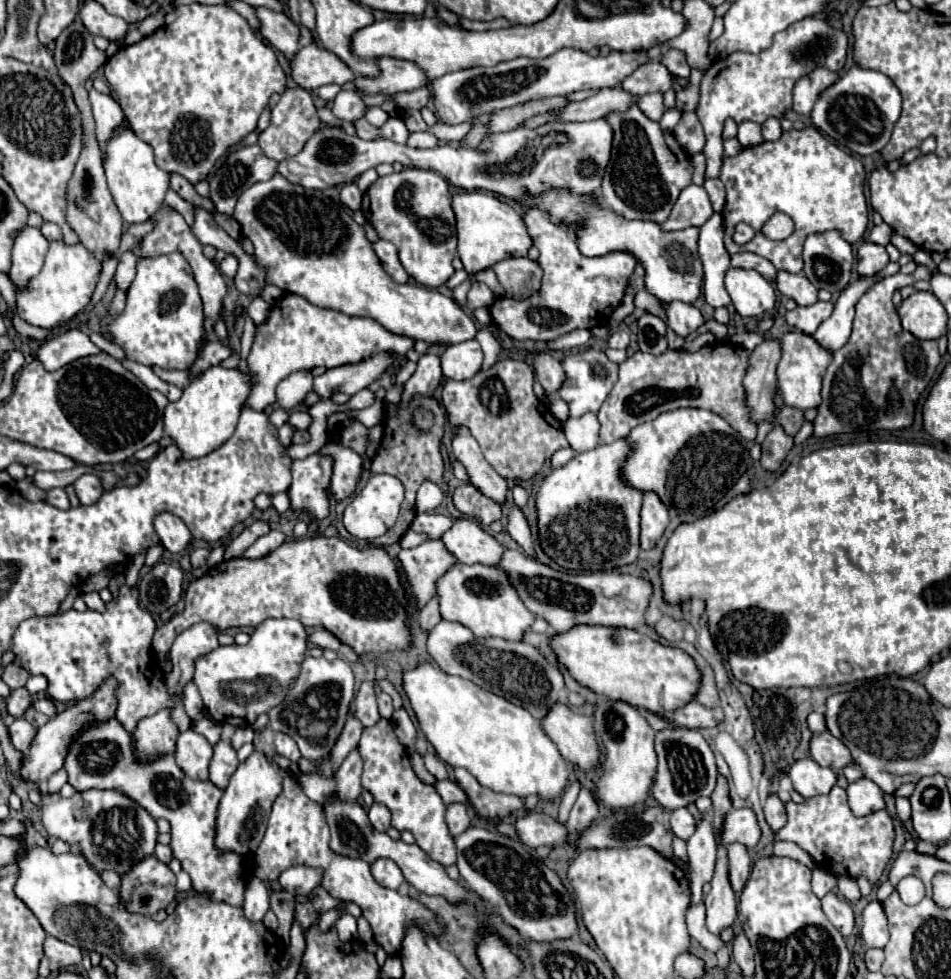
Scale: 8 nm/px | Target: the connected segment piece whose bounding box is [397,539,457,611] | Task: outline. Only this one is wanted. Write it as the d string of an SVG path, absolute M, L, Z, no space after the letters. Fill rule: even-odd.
M441 539L425 541L413 549L401 549L397 559L407 575L407 583L411 585L417 611L435 597L435 581L457 563L455 557L447 553Z

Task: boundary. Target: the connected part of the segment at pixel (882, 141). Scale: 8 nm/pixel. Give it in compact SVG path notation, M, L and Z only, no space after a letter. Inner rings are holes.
M851 67L845 71L835 85L831 85L813 107L813 125L847 147L855 155L873 155L881 151L893 133L897 119L901 117L901 93L893 87L893 81L879 71Z

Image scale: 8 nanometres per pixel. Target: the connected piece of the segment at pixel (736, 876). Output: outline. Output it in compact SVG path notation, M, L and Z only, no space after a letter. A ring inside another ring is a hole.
M739 843L729 845L727 859L729 859L729 883L735 893L741 893L751 873L751 857L747 853L747 847Z

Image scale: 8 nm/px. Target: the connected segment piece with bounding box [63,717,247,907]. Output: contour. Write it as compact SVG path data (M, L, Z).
M111 717L107 721L87 723L71 741L65 771L69 783L77 791L113 789L129 795L139 807L145 807L153 819L167 819L171 823L171 849L173 857L181 861L183 871L189 873L193 889L201 895L207 893L211 901L223 901L241 907L245 893L247 865L239 855L225 855L215 849L215 817L217 805L223 795L211 781L197 781L187 777L171 755L159 755L151 761L141 761L133 743L133 735Z

